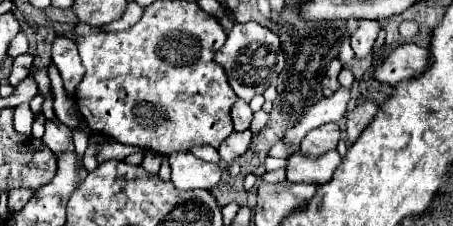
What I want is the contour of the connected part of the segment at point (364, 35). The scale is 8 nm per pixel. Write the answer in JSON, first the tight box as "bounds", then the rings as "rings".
{"bounds":[350,20,380,58],"rings":[[[360,20],[358,30],[352,34],[350,44],[356,54],[356,58],[366,58],[372,52],[372,46],[378,38],[380,32],[380,22],[378,20]]]}

